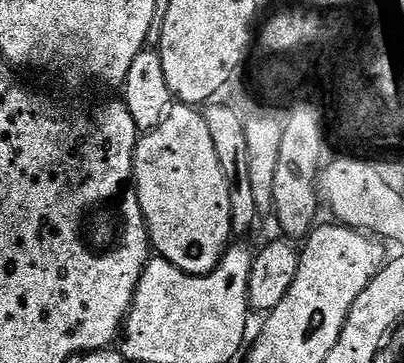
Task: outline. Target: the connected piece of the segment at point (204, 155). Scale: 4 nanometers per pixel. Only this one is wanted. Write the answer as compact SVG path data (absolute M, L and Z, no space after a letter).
M173 103L162 122L137 139L136 150L132 153L132 175L155 255L161 260L169 260L175 268L189 272L191 276L204 276L207 272L213 272L224 257L234 233L226 181L222 178L222 166L218 166L214 138L210 138L203 111L188 104Z

